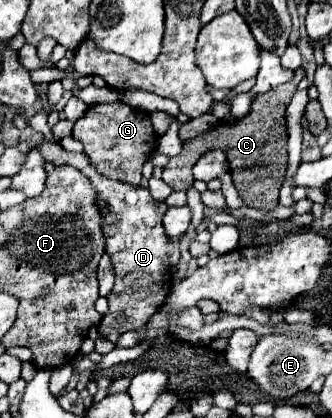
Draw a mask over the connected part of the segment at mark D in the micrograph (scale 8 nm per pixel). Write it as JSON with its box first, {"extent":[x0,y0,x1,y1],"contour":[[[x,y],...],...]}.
{"extent":[40,141,172,337],"contour":[[[42,141],[40,151],[52,165],[72,165],[82,171],[96,189],[96,203],[102,211],[102,227],[112,227],[112,235],[106,237],[106,253],[112,259],[116,271],[116,283],[108,295],[108,313],[100,321],[98,331],[102,337],[116,337],[126,331],[134,331],[148,323],[148,319],[164,305],[170,287],[172,271],[168,265],[168,235],[162,225],[162,217],[168,211],[164,201],[154,201],[148,187],[136,187],[122,181],[112,181],[100,175],[86,153],[70,153],[60,143]]]}

